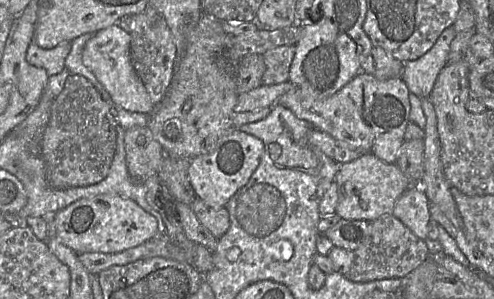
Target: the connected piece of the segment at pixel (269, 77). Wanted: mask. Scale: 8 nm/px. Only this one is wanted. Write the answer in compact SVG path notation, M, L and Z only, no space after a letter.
M281 45L262 54L266 66L262 84L273 85L289 81L295 50L295 45Z

